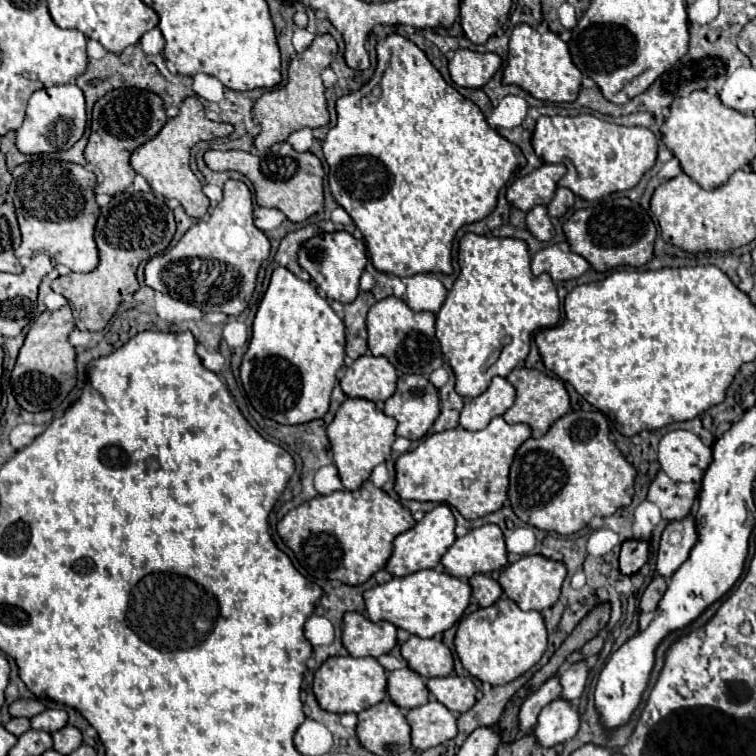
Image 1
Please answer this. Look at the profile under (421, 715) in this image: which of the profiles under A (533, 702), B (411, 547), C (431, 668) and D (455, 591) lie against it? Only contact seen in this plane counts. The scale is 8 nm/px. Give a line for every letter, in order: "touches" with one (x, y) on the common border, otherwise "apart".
A: apart
B: apart
C: apart
D: apart

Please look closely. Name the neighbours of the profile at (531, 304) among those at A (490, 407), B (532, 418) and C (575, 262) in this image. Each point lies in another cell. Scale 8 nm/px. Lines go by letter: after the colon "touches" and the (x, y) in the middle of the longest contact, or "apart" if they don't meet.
A: touches (488, 387)
B: touches (513, 369)
C: touches (540, 273)

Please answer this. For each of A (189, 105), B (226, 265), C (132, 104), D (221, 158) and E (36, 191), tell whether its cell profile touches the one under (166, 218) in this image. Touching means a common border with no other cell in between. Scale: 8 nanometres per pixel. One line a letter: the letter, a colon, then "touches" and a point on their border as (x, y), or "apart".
A: touches (158, 196)
B: touches (158, 253)
C: touches (120, 192)
D: apart
E: touches (96, 248)

